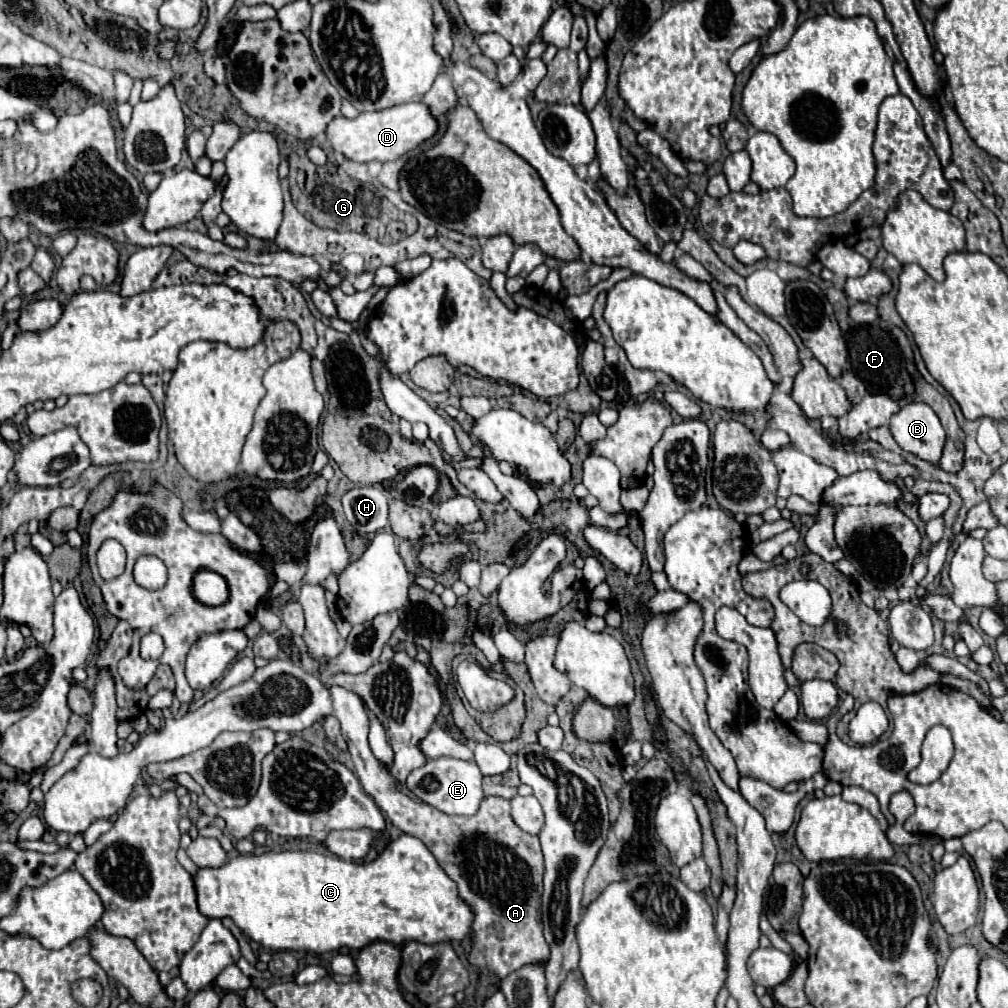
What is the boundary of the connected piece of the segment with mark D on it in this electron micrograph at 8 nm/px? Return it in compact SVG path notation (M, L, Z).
M412 101L374 113L360 113L356 119L344 119L340 115L330 121L326 135L334 151L342 153L352 161L368 163L368 161L394 161L410 153L412 149L420 147L430 137L434 137L436 131L438 131L438 121L430 113L428 105L420 101Z

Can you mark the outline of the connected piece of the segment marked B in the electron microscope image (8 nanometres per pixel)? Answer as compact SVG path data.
M910 403L910 407L902 407L890 419L890 431L904 451L938 465L944 445L944 429L926 403Z

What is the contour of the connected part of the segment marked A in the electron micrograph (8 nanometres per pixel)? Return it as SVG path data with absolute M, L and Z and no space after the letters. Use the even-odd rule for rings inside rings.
M340 685L328 687L334 699L334 715L342 725L342 735L348 743L356 775L366 793L404 833L426 843L442 869L456 881L460 897L474 911L474 943L468 961L476 967L486 967L492 973L506 977L526 963L546 963L550 957L542 935L540 895L542 895L542 849L536 835L524 833L510 817L510 801L502 797L484 797L482 809L472 817L446 815L436 807L414 801L404 793L394 793L392 777L368 747L368 717L362 699Z

